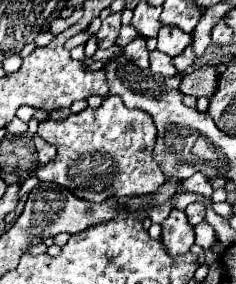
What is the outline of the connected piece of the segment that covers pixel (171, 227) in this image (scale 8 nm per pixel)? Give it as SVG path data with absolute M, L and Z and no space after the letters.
M174 209L162 223L162 243L170 255L188 253L194 243L194 229L186 219L184 211Z

